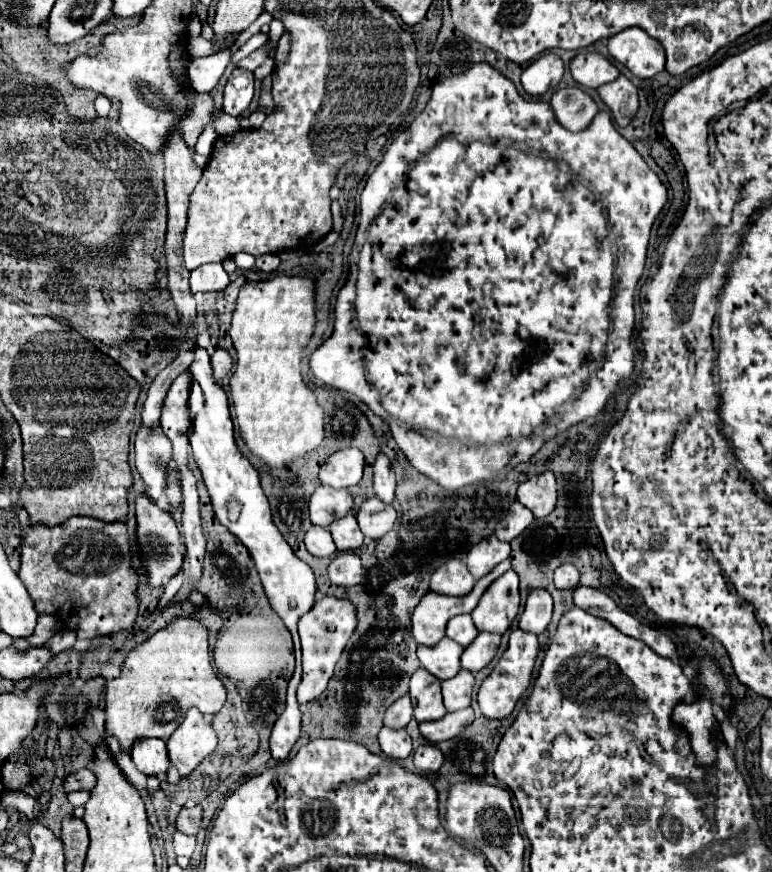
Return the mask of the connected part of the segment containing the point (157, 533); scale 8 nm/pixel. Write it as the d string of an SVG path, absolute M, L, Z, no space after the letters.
M147 496L137 498L135 510L137 510L137 524L139 524L137 540L139 540L141 554L143 554L143 560L147 566L149 582L151 582L151 586L163 586L179 572L179 568L183 564L183 540L181 540L179 526L171 518L171 514L159 510L159 506L155 506L155 502Z

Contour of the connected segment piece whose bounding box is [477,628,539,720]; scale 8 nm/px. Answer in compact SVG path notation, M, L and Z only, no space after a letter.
M519 628L511 632L507 650L501 654L501 658L495 664L495 668L491 670L491 674L483 680L483 684L479 688L479 694L477 694L479 708L481 708L481 712L487 718L501 720L501 718L507 718L513 712L519 696L529 688L531 672L533 672L533 666L535 666L537 652L539 652L539 644L537 644L537 636L535 634L523 632Z

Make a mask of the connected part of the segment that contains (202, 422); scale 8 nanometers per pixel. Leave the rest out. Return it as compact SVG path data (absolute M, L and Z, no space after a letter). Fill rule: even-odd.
M205 348L195 350L195 362L187 370L193 376L193 386L191 386L191 398L189 398L189 410L191 410L191 432L189 432L189 442L195 454L195 462L203 474L205 486L211 496L213 510L221 524L235 534L249 550L257 572L261 576L261 582L265 586L265 592L269 596L269 602L273 610L279 614L279 618L287 624L287 628L297 634L297 620L313 608L313 598L315 598L315 576L313 570L295 556L279 528L273 524L271 510L267 496L261 488L259 482L259 472L251 466L251 462L239 452L235 444L235 434L233 434L233 422L229 414L229 400L225 390L215 382L209 354ZM237 498L243 508L241 516L237 522L231 522L227 518L227 500Z

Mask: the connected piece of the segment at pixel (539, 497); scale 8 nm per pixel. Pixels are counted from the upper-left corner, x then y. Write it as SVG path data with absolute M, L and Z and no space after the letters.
M543 472L539 476L529 478L517 488L517 500L527 506L535 518L545 518L553 512L557 500L557 482L553 472Z

